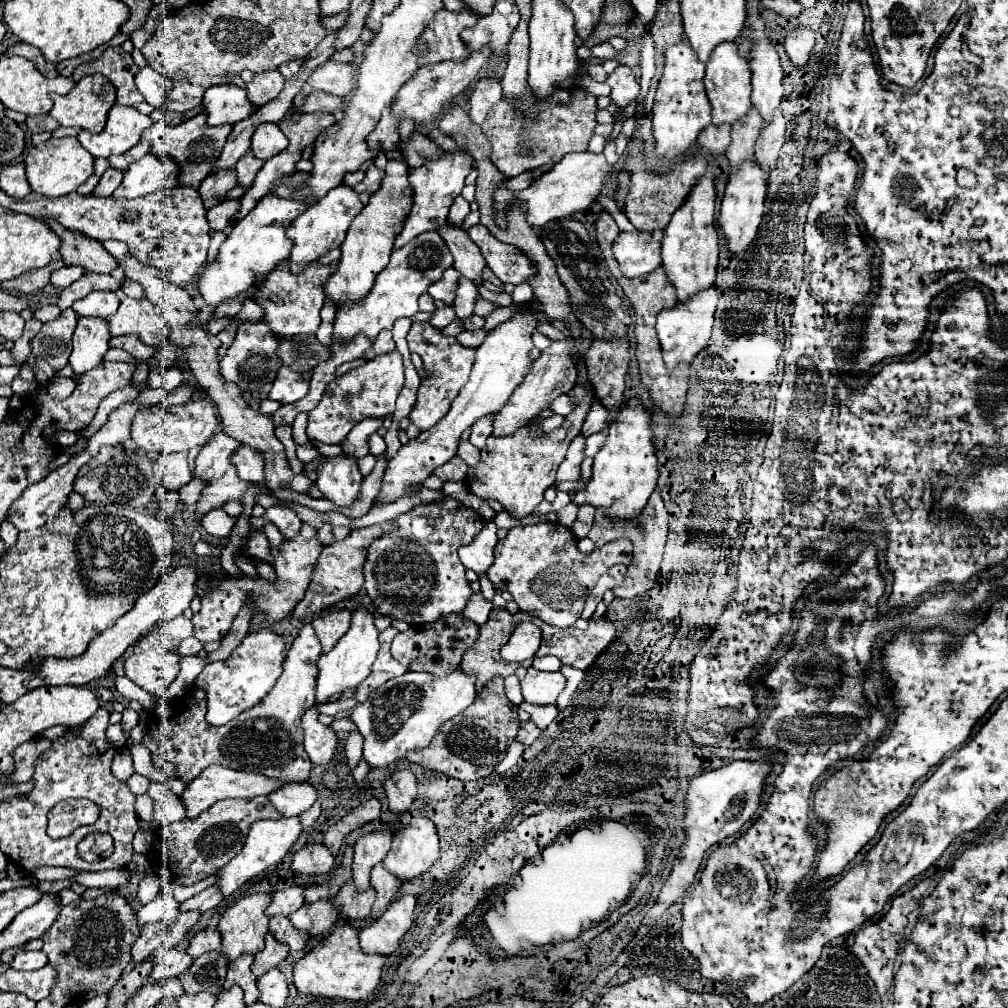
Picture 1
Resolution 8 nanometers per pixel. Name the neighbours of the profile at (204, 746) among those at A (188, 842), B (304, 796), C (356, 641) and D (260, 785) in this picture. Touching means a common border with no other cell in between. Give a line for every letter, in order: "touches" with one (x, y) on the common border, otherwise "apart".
A: apart
B: touches (297, 782)
C: touches (316, 678)
D: touches (240, 770)

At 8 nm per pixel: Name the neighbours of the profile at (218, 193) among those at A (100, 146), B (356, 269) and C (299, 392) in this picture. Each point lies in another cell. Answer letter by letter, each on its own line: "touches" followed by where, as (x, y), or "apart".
A: apart
B: apart
C: apart

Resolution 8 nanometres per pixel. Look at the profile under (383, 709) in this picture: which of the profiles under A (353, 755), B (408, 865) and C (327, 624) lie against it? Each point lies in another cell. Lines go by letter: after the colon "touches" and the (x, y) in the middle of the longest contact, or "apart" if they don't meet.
A: touches (363, 741)
B: apart
C: apart

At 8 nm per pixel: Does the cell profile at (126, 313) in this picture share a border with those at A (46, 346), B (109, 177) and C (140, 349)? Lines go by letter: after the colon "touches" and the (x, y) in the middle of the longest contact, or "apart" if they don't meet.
A: apart
B: apart
C: touches (137, 337)

